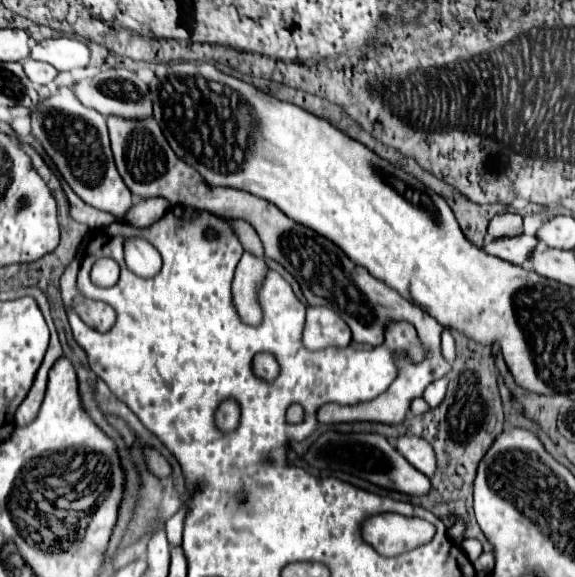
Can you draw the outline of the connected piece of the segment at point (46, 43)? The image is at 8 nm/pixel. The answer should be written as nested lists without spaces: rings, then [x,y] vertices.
[[[61,36],[37,42],[31,50],[31,58],[47,62],[59,72],[69,72],[75,68],[85,68],[91,60],[91,50],[85,42],[77,38]]]

